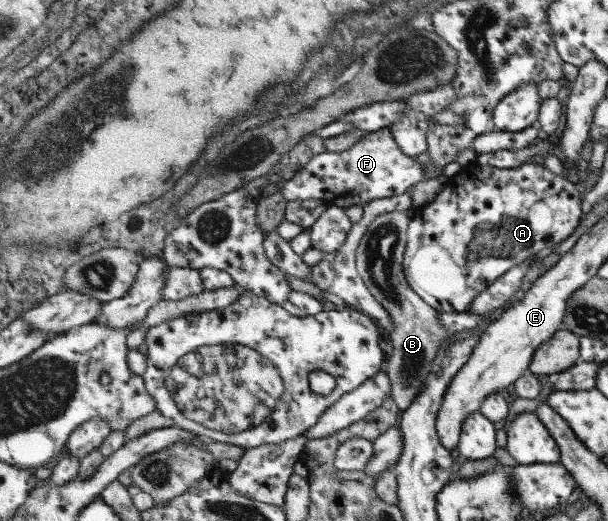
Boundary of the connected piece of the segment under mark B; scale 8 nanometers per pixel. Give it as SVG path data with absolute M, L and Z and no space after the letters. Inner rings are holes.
M392 211L377 217L364 235L356 255L360 277L393 316L395 329L387 335L389 352L385 373L391 379L392 395L402 411L421 395L429 373L433 371L433 360L437 359L437 352L445 345L462 339L465 334L451 333L445 329L441 323L441 313L429 305L408 282L404 264L412 218L405 211Z

